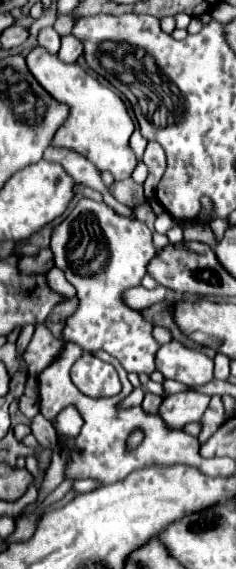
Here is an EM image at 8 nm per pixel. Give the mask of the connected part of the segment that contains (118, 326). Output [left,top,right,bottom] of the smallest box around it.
[50,198,158,374]

